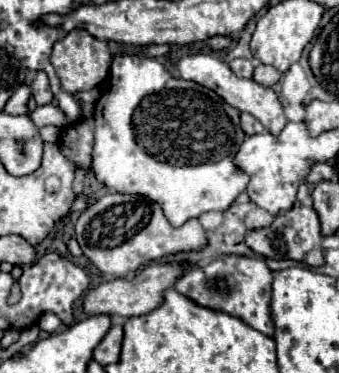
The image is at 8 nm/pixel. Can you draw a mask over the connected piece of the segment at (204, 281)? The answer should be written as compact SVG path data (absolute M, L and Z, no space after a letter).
M224 254L216 257L206 267L194 267L186 271L174 285L178 293L188 297L200 307L228 313L256 331L272 337L274 327L270 321L270 291L272 291L272 271L266 267L261 257L246 257Z

